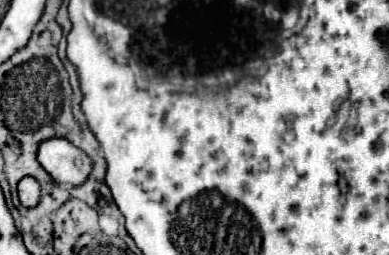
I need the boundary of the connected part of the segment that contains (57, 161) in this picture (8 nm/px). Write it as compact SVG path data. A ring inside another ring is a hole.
M65 138L43 140L43 144L39 144L37 160L57 184L65 186L83 184L91 172L89 156Z

